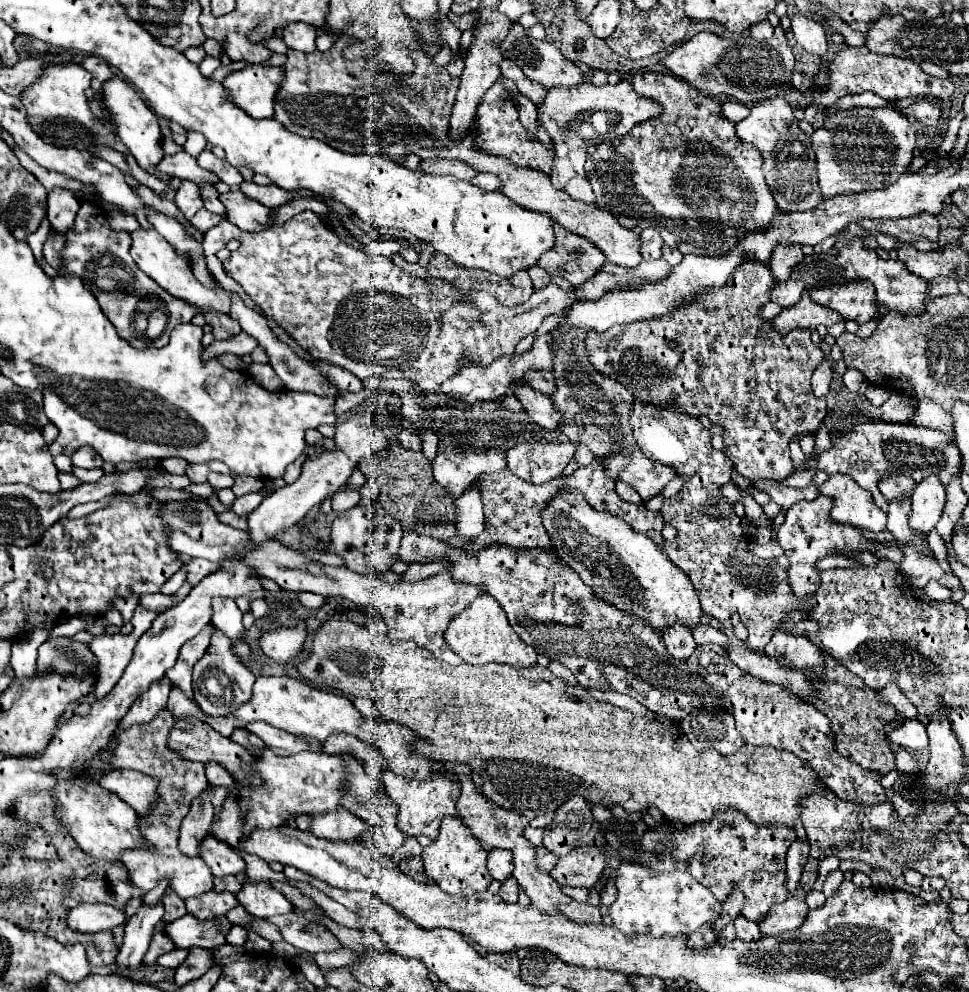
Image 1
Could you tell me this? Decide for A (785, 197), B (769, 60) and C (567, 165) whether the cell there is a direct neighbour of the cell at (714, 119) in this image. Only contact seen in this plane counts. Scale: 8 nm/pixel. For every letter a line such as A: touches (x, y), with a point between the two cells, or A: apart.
A: touches (762, 165)
B: touches (692, 85)
C: touches (648, 98)

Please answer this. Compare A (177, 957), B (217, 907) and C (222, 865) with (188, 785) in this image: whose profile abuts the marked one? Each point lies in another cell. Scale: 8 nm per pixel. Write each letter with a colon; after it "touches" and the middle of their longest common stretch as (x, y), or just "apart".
A: apart
B: touches (198, 894)
C: touches (207, 865)

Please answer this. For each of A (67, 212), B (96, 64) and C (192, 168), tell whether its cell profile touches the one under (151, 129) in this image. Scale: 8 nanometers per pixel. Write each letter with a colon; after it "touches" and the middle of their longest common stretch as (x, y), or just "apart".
A: apart
B: touches (106, 80)
C: touches (161, 171)

